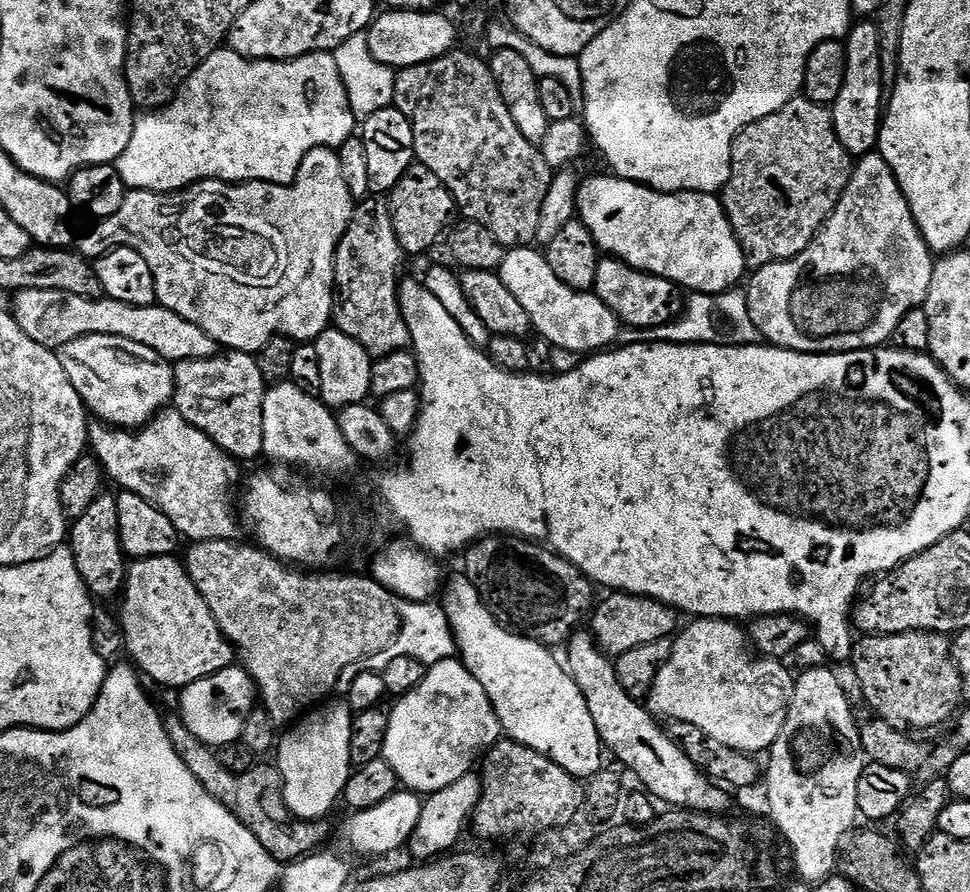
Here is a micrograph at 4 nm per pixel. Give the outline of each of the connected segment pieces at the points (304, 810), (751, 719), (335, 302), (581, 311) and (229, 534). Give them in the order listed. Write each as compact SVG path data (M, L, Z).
M332 703L311 709L299 723L289 727L285 731L289 732L279 737L274 752L274 764L280 769L284 787L284 801L297 820L325 819L329 815L327 812L336 803L341 803L346 782L354 771L350 758L350 730L354 713L347 703Z
M696 618L689 624L692 624L689 628L679 629L678 635L672 640L670 658L662 670L658 670L658 678L654 678L654 686L646 697L651 711L657 717L665 716L668 722L690 722L690 726L706 730L710 738L718 738L718 742L739 752L767 753L786 722L792 701L794 676L788 673L787 663L771 660L753 651L745 629L737 621Z
M365 198L359 201L353 207L350 222L336 244L336 286L332 298L332 319L335 328L342 330L342 334L350 334L350 338L354 338L354 342L358 342L374 358L403 352L412 342L398 302L402 279L400 267L403 266L404 260L406 261L406 253L398 242L398 234L394 234L394 222L390 222L387 199Z
M532 246L507 249L498 269L506 290L518 298L533 329L553 348L574 350L581 354L596 354L611 349L617 343L616 335L622 331L614 310L610 310L610 306L606 306L606 302L602 302L595 292L579 292L566 286L566 282L550 270L550 262L546 262L543 251L536 250Z
M175 407L165 408L149 424L135 430L93 423L88 439L105 477L111 483L113 480L117 489L138 494L160 508L185 541L237 539L238 512L232 509L232 491L241 483L241 465L202 430L190 426Z

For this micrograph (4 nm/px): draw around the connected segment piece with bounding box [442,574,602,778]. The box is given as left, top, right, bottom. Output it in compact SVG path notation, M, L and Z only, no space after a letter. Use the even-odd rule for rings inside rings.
M467 576L447 577L442 588L444 613L450 622L450 630L456 639L456 651L468 673L486 690L490 702L500 719L503 735L509 740L517 740L530 750L550 758L562 770L577 778L589 778L602 768L600 752L602 745L600 735L594 726L594 718L590 718L590 706L586 706L586 698L582 698L582 690L572 680L563 663L560 664L551 656L549 649L537 640L529 640L515 630L509 630L496 621L494 614L482 602L478 590L468 581Z

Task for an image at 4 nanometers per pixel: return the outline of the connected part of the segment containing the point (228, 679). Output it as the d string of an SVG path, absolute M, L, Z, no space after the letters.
M240 666L202 678L183 688L179 696L178 715L190 734L216 750L223 748L225 744L237 743L243 737L248 716L258 704L258 693L252 677Z

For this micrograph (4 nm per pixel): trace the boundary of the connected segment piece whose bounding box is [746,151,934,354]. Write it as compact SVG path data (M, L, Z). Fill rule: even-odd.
M879 151L870 152L867 156L861 156L855 161L852 169L852 177L838 202L838 206L828 216L828 220L820 228L819 234L812 239L810 246L802 250L792 260L774 262L770 266L762 266L751 273L746 284L748 294L748 305L750 306L750 318L754 326L758 326L761 337L771 347L785 348L791 352L818 352L821 354L835 354L837 352L861 352L863 348L878 348L887 345L894 334L894 326L910 314L910 310L921 307L924 299L930 290L930 278L932 277L932 265L934 263L934 253L928 249L918 226L914 222L914 214L898 186L896 176L892 173L892 167L886 162L886 158L881 156Z

